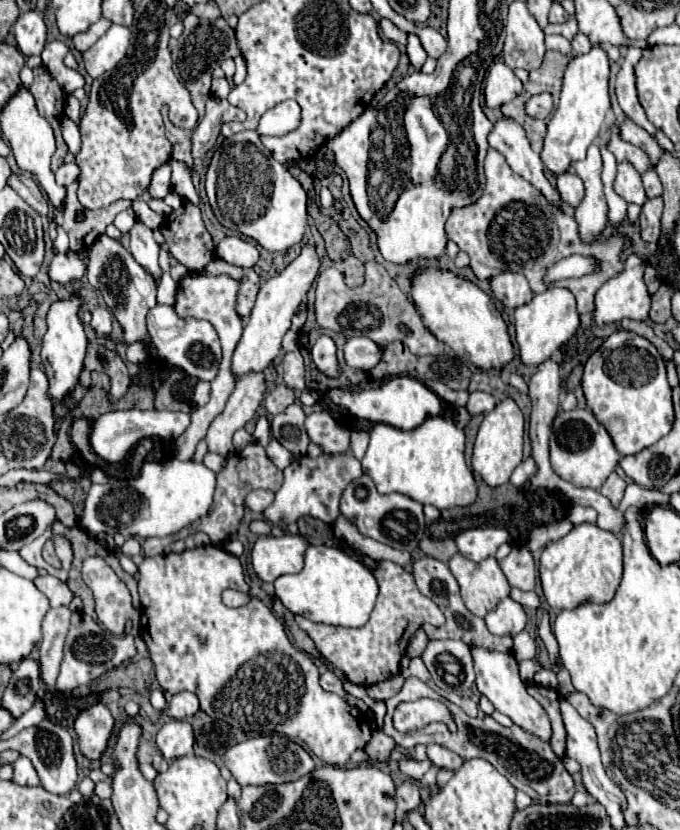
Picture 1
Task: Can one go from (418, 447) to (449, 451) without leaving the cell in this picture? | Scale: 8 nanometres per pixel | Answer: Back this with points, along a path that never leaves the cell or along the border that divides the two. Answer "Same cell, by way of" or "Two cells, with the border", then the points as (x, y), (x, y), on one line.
Same cell, by way of (434, 448)

